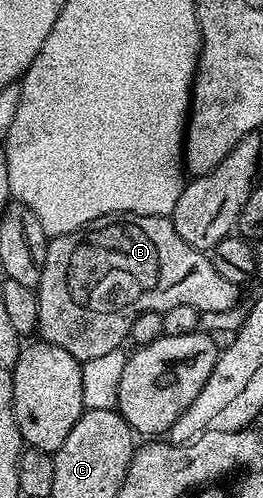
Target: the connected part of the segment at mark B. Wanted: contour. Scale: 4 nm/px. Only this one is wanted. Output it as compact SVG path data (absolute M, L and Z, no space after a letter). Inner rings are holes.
M138 213L100 217L94 221L88 221L80 229L52 238L45 247L45 258L41 264L41 281L37 284L36 290L39 299L37 333L40 340L51 343L55 347L63 347L63 351L67 351L74 359L82 363L91 359L99 359L99 355L107 355L107 351L121 349L126 344L131 331L131 323L135 323L135 319L141 313L147 311L166 313L171 307L179 307L180 305L195 307L202 315L225 313L236 303L237 293L239 293L238 286L227 283L227 279L223 279L223 275L219 275L219 271L215 271L212 260L202 250L191 247L183 239L179 239L179 231L175 231L169 217L144 217Z

